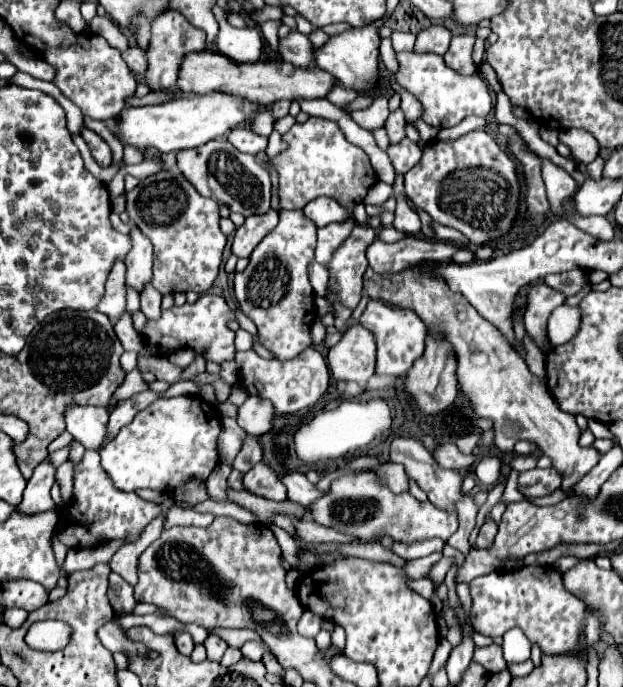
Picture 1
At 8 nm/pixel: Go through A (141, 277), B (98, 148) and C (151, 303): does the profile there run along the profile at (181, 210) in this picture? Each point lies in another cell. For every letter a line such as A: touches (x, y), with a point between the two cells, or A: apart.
A: touches (151, 244)
B: apart
C: touches (156, 288)

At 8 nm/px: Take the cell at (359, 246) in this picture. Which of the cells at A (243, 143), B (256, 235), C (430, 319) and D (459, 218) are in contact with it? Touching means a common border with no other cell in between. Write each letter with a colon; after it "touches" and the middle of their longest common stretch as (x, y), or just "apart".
A: apart
B: apart
C: touches (362, 279)
D: apart

